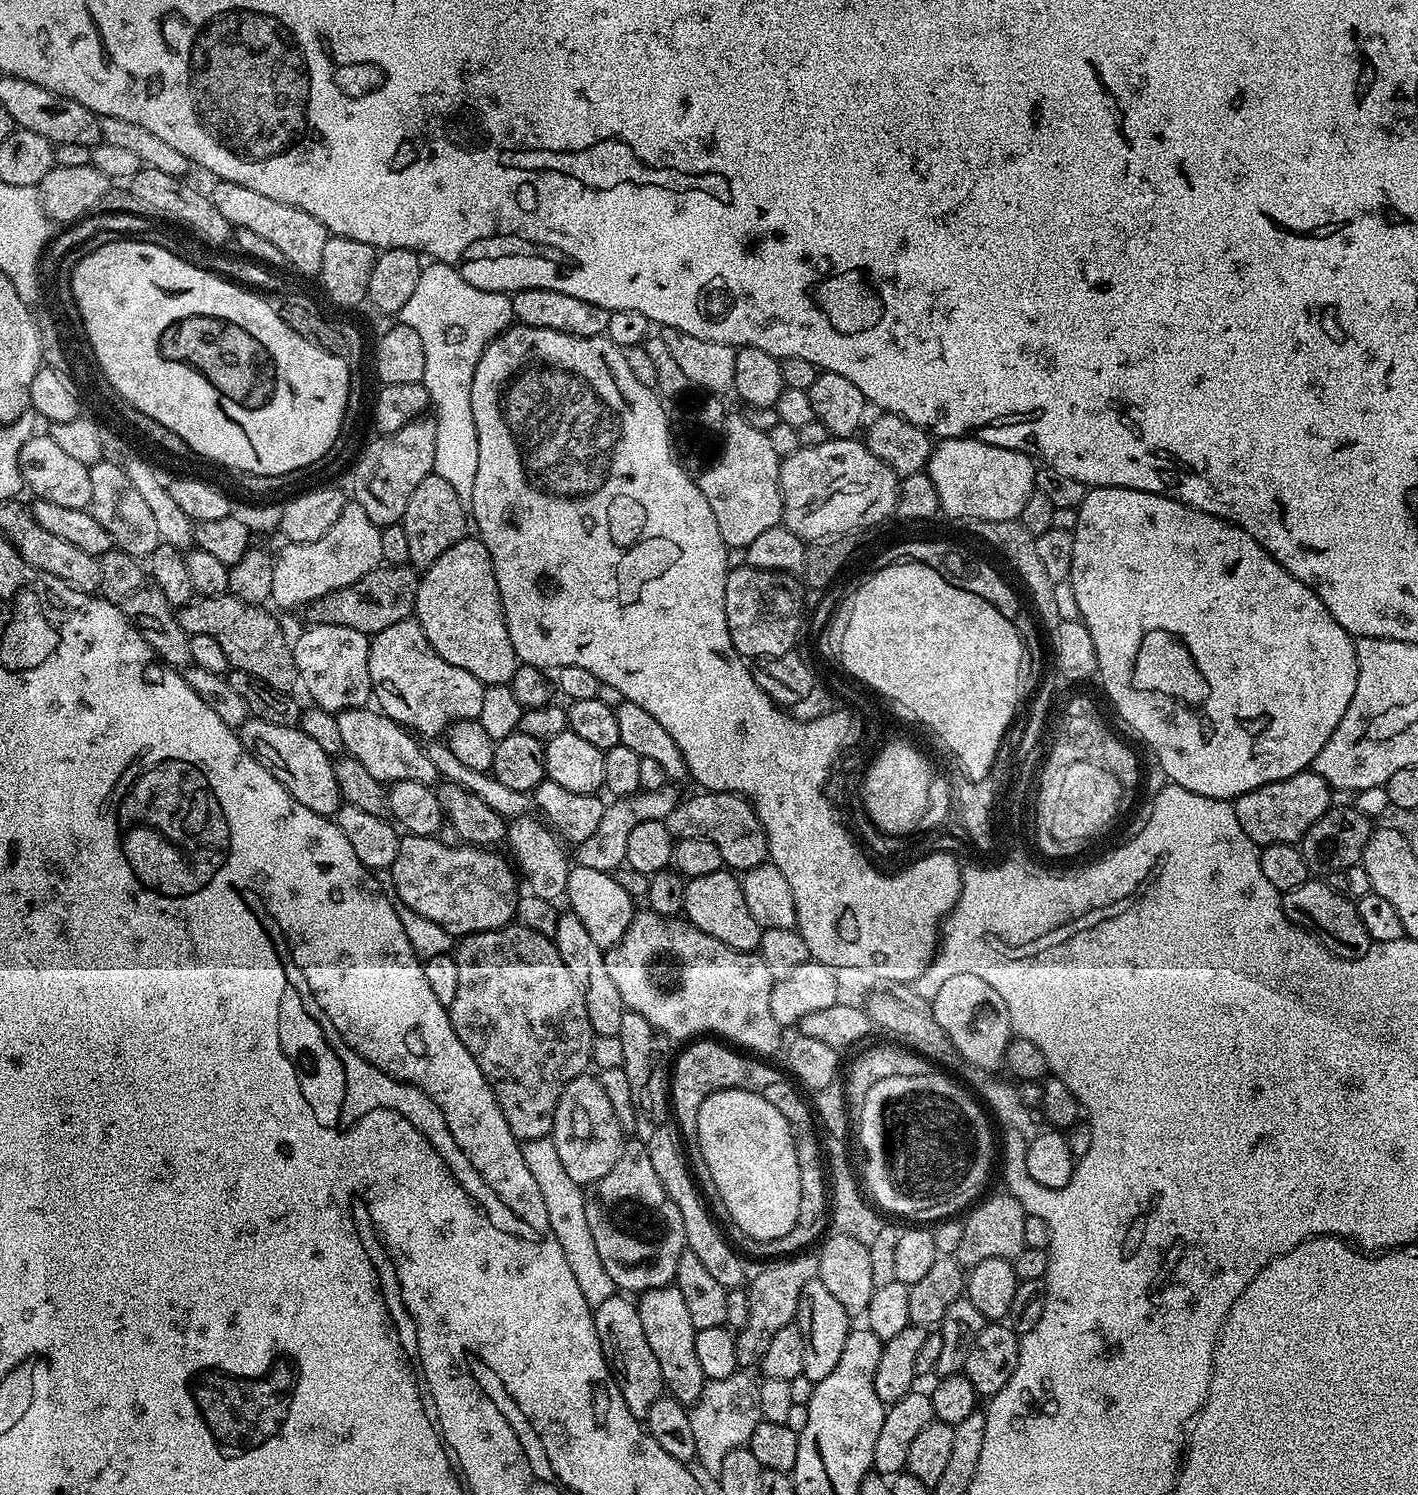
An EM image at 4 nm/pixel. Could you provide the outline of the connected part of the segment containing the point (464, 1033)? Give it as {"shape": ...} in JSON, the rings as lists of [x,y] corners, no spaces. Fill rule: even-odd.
{"shape":[[[522,922],[505,924],[503,928],[485,932],[472,932],[455,945],[454,955],[458,962],[458,994],[454,997],[454,1002],[447,1005],[448,1017],[454,1026],[454,1034],[458,1034],[462,1046],[466,1046],[466,1050],[470,1050],[470,1058],[474,1058],[474,1062],[478,1062],[478,1070],[482,1070],[482,1074],[502,1110],[502,1118],[506,1118],[506,1126],[510,1126],[516,1139],[523,1142],[551,1137],[554,1110],[558,1106],[558,1098],[562,1094],[562,1090],[574,1078],[585,1075],[592,1064],[592,1047],[596,1033],[593,1032],[590,1017],[586,1014],[586,998],[580,981],[574,978],[574,974],[570,974],[566,962],[562,962],[562,954],[558,954],[555,939],[552,936],[543,936],[538,930],[530,930]]]}

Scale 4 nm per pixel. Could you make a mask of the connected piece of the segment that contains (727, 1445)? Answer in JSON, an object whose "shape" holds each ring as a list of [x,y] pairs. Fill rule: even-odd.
{"shape":[[[737,1374],[731,1376],[730,1378],[707,1381],[707,1383],[704,1385],[704,1389],[702,1390],[702,1394],[700,1397],[698,1397],[695,1404],[691,1405],[690,1411],[688,1413],[688,1417],[690,1418],[690,1427],[692,1427],[694,1430],[694,1450],[696,1451],[695,1463],[697,1465],[701,1464],[701,1466],[704,1467],[706,1471],[712,1472],[712,1474],[719,1474],[719,1472],[722,1470],[722,1462],[725,1460],[726,1454],[730,1454],[730,1450],[734,1450],[735,1448],[745,1447],[745,1445],[747,1445],[748,1439],[754,1434],[754,1430],[760,1425],[762,1419],[760,1407],[758,1406],[758,1390],[760,1389],[760,1385],[755,1379],[752,1381],[748,1376],[751,1375]]]}

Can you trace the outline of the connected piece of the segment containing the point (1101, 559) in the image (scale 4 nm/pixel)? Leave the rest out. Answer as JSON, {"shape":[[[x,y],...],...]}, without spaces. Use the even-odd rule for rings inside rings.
{"shape":[[[1089,487],[1076,512],[1077,526],[1071,531],[1074,538],[1074,562],[1070,579],[1074,598],[1078,601],[1080,620],[1083,621],[1086,630],[1090,632],[1090,636],[1094,640],[1098,656],[1098,681],[1100,680],[1101,686],[1104,687],[1109,702],[1116,707],[1117,714],[1152,747],[1152,752],[1156,755],[1161,770],[1168,775],[1167,779],[1194,794],[1232,802],[1237,796],[1246,794],[1250,790],[1258,790],[1258,786],[1266,786],[1270,782],[1278,782],[1279,780],[1289,780],[1294,774],[1311,769],[1314,758],[1318,758],[1318,750],[1322,750],[1322,746],[1326,746],[1326,742],[1330,742],[1330,734],[1334,734],[1338,722],[1342,722],[1342,714],[1346,714],[1346,706],[1350,706],[1350,698],[1354,698],[1354,690],[1358,686],[1358,670],[1360,669],[1356,657],[1356,640],[1345,628],[1338,626],[1338,622],[1334,622],[1334,618],[1330,614],[1330,610],[1326,610],[1322,598],[1318,598],[1318,594],[1314,590],[1310,590],[1310,586],[1306,586],[1301,580],[1290,575],[1253,536],[1246,534],[1246,530],[1242,530],[1237,524],[1231,524],[1229,520],[1224,520],[1220,516],[1212,516],[1208,512],[1192,508],[1181,500],[1172,500],[1168,496],[1159,496],[1153,492],[1143,492],[1133,488]]]}

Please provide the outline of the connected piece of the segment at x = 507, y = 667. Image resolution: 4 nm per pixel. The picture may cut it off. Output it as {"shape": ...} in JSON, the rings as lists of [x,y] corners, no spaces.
{"shape":[[[465,538],[454,542],[442,558],[438,558],[430,567],[423,569],[416,595],[414,618],[422,626],[430,646],[450,666],[459,666],[462,670],[474,674],[485,686],[494,684],[507,685],[515,674],[518,661],[510,634],[506,630],[506,618],[498,594],[498,582],[494,578],[494,566],[486,546],[478,538]]]}

